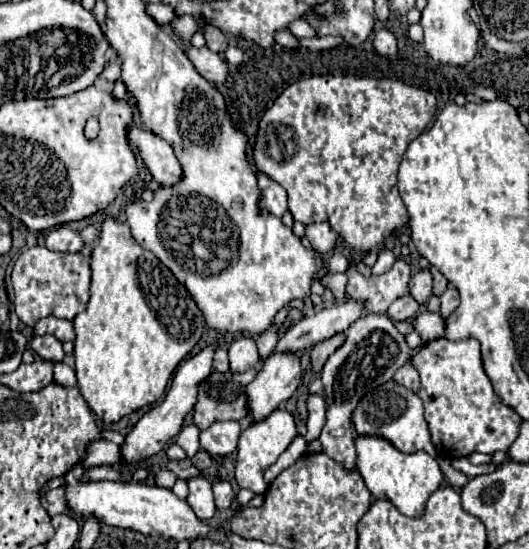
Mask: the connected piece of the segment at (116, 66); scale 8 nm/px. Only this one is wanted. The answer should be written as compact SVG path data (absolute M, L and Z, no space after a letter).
M110 58L106 70L102 72L102 78L106 78L108 82L116 82L120 78L120 58Z

